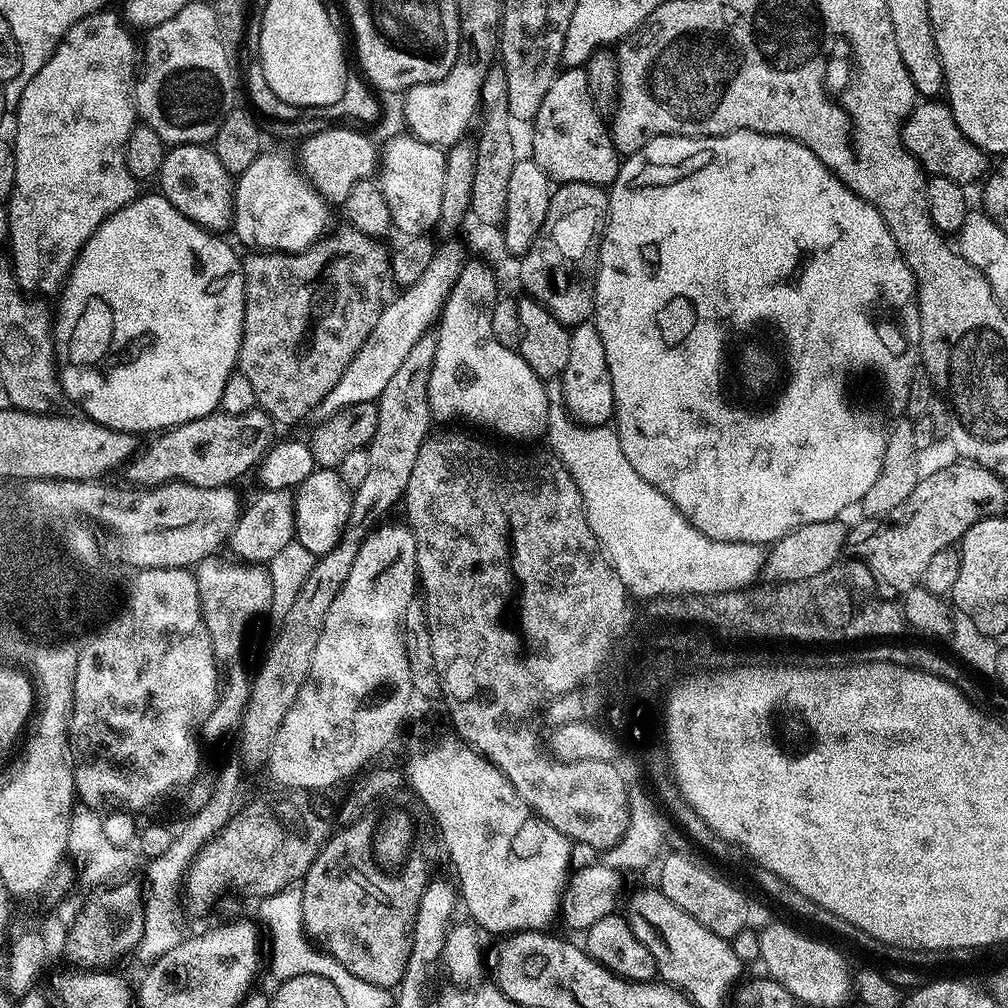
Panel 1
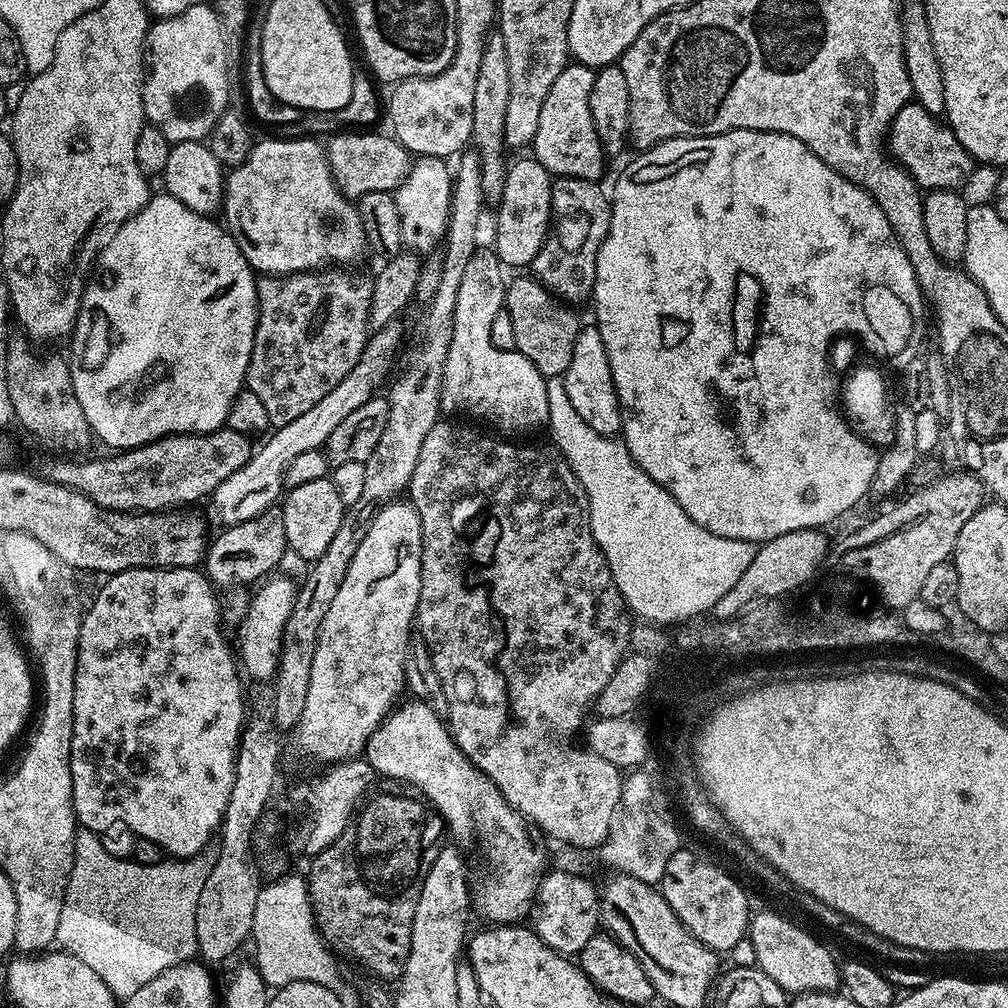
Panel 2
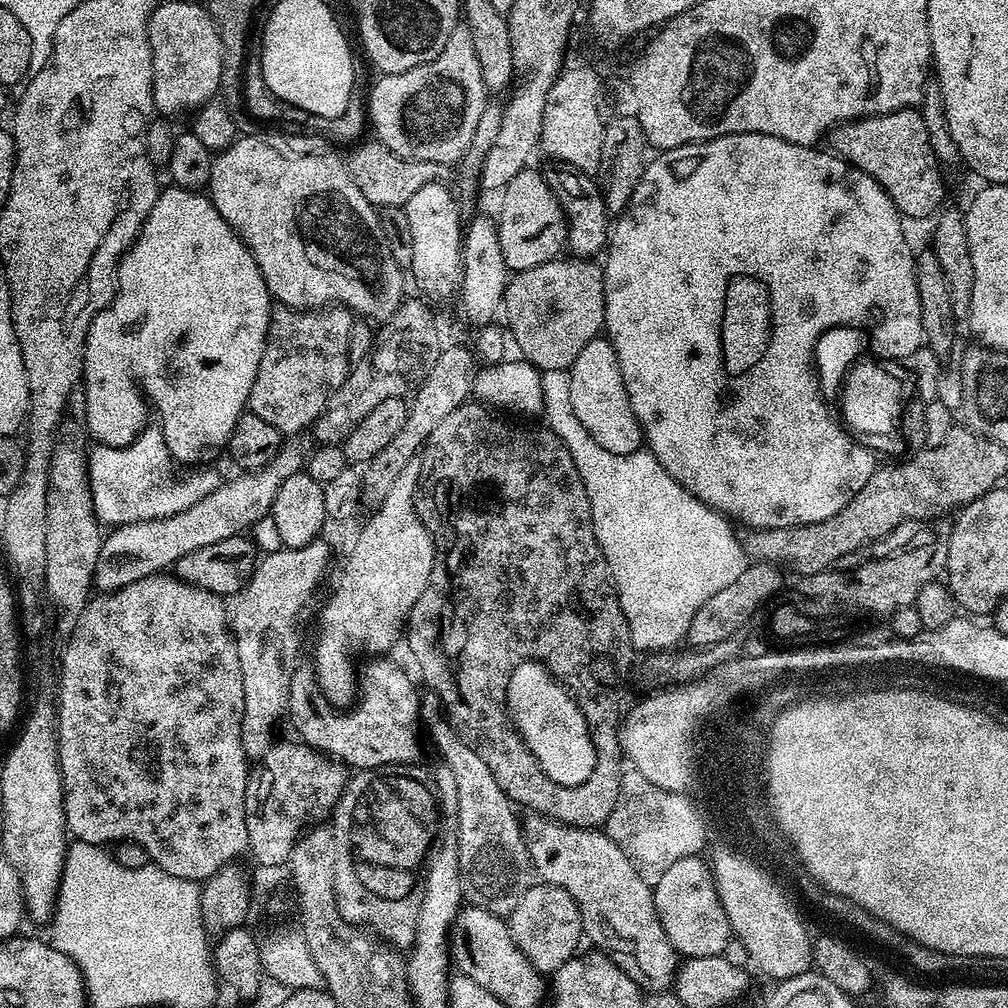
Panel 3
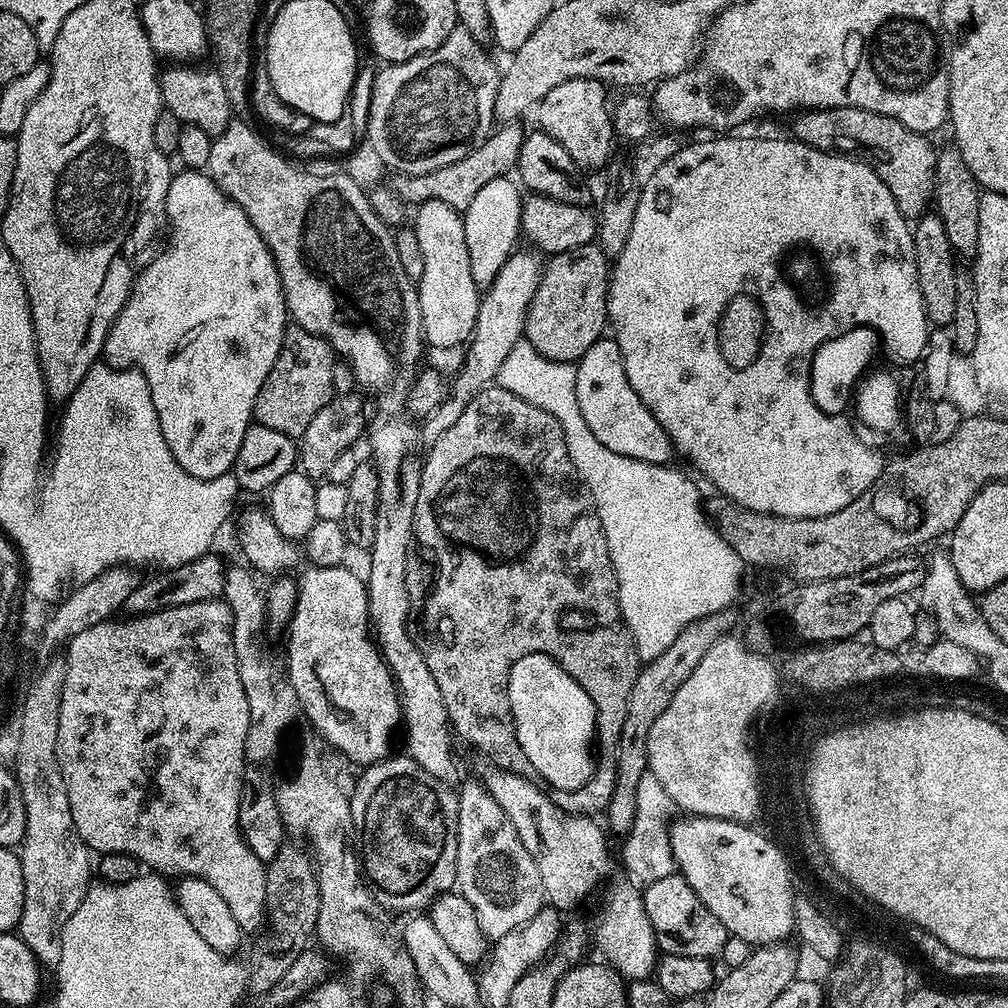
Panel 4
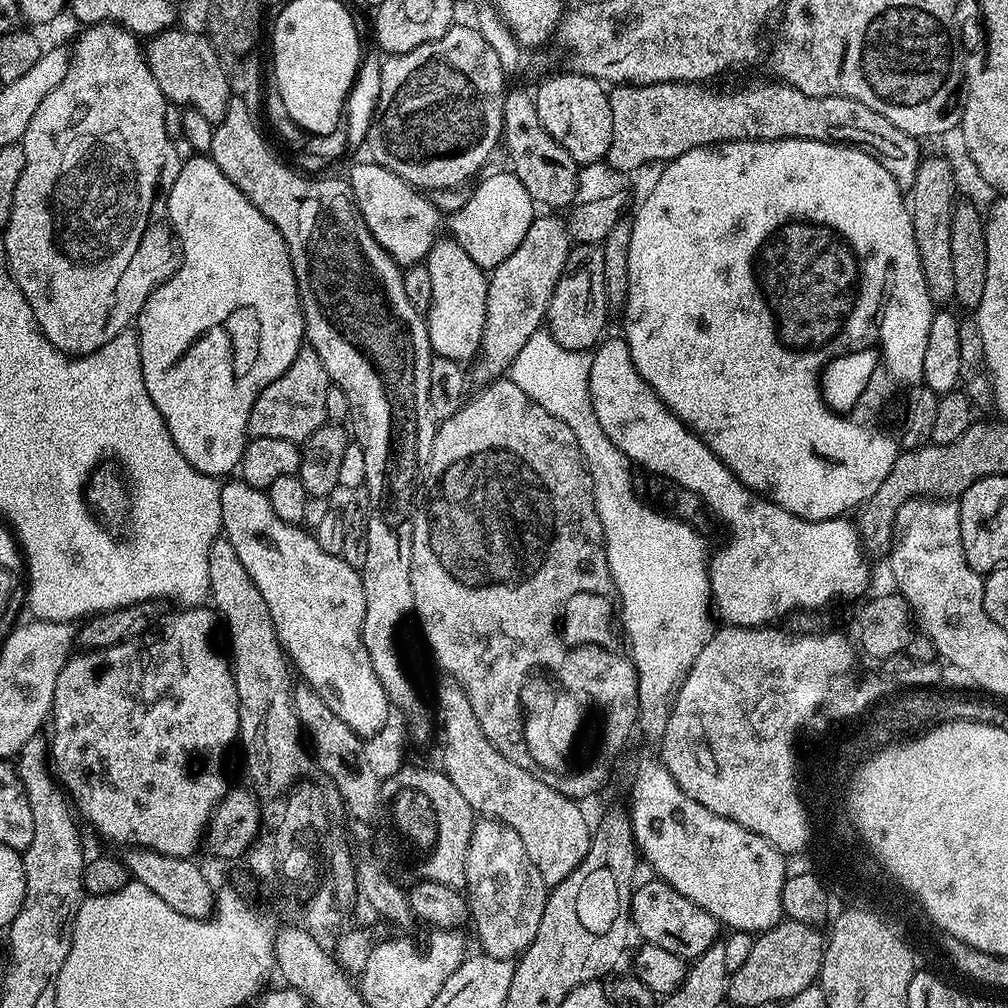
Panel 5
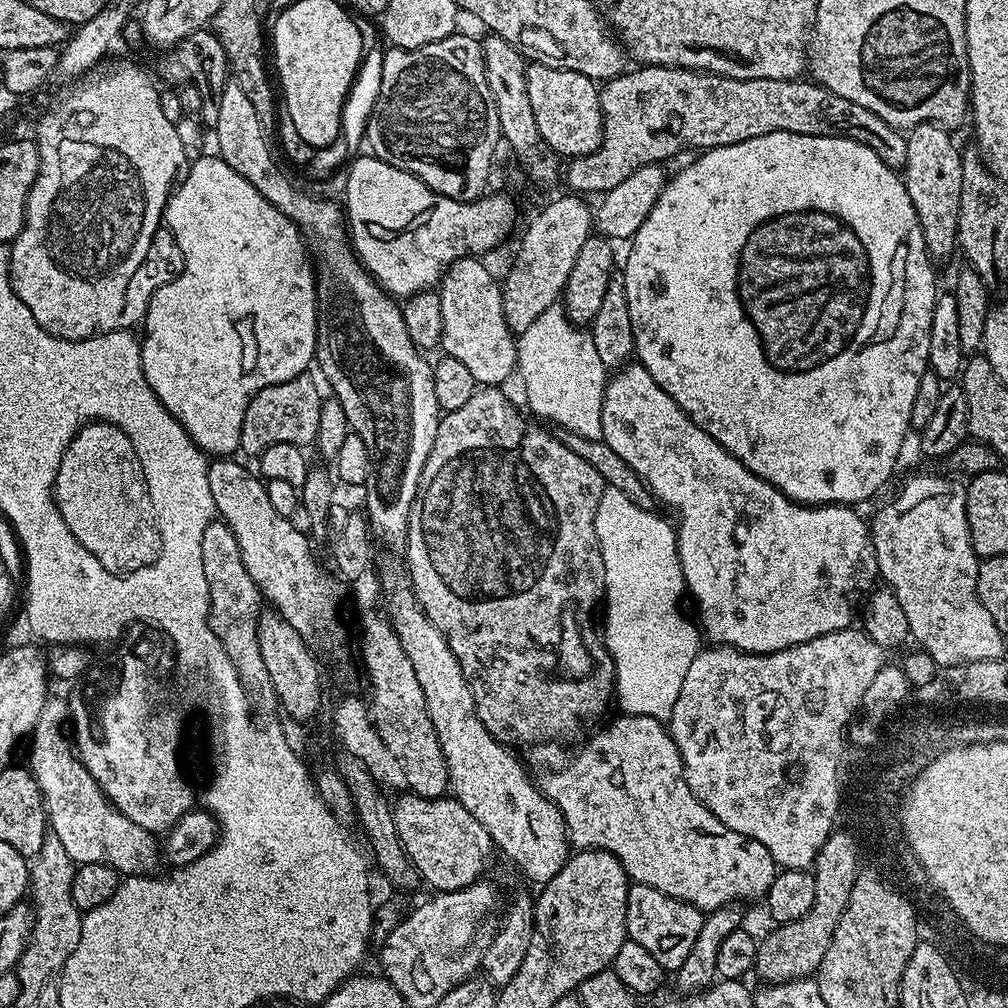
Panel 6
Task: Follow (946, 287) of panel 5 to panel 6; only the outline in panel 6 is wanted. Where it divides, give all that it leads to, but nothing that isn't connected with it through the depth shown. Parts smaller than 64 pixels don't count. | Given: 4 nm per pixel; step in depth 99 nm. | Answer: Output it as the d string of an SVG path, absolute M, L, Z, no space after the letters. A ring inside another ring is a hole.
M919 124L907 133L906 162L902 179L914 202L914 214L922 226L922 238L933 261L948 260L957 255L958 206L962 198L962 155L952 141L953 133L938 124Z

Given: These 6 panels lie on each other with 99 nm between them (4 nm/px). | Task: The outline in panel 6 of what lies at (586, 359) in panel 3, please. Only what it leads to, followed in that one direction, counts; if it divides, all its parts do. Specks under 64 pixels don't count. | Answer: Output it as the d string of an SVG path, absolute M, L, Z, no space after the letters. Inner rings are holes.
M629 362L619 370L613 371L607 377L604 386L604 401L602 402L602 438L634 470L642 477L648 485L648 491L652 493L668 508L676 508L680 515L680 524L675 525L676 529L676 549L678 558L682 566L685 589L696 599L696 608L700 611L699 627L703 635L708 636L713 645L726 648L736 648L739 652L753 652L754 654L770 654L778 650L786 650L795 644L810 642L814 638L822 638L831 632L837 632L843 628L853 627L855 618L858 616L858 609L867 593L873 591L878 580L876 570L876 551L872 545L872 533L866 520L859 516L857 509L852 506L841 506L839 504L826 504L823 506L809 506L797 504L786 494L782 494L770 482L758 478L750 471L734 454L730 454L706 430L702 430L695 422L650 378L650 374L639 362Z

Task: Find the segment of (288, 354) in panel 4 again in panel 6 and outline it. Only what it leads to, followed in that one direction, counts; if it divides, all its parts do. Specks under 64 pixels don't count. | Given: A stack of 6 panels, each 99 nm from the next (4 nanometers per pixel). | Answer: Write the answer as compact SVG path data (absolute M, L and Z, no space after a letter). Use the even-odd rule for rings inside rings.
M308 374L295 376L290 378L290 382L266 386L266 390L258 393L250 406L246 406L239 429L241 453L256 458L270 446L278 446L278 442L308 446L315 441L322 395L319 386L310 377Z

